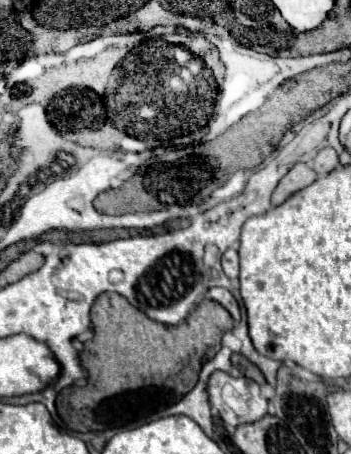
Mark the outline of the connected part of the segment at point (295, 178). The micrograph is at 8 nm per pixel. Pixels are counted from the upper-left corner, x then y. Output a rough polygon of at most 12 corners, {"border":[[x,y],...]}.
{"border":[[305,162],[279,180],[271,202],[285,202],[297,190],[313,184],[317,172]]}

